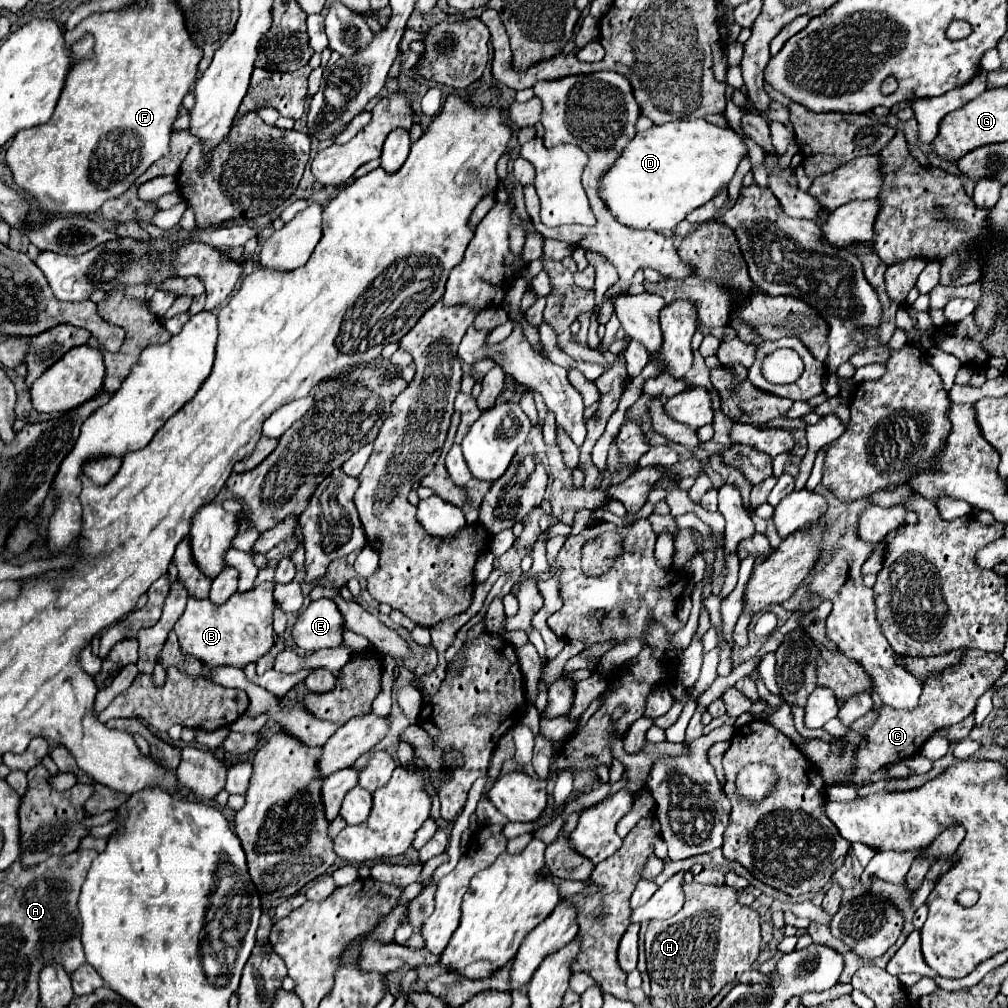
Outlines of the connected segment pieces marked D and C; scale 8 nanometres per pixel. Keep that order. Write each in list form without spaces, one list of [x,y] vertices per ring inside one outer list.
[[[706,119],[670,121],[638,133],[626,145],[620,161],[600,183],[602,199],[628,227],[674,229],[690,211],[702,207],[732,181],[740,161],[748,157],[746,137],[732,127],[718,127]]]
[[[970,649],[962,665],[954,665],[954,669],[942,673],[942,677],[930,677],[930,681],[922,683],[922,695],[920,695],[920,705],[912,713],[902,713],[892,707],[882,707],[878,709],[880,717],[874,723],[872,729],[862,733],[864,739],[868,739],[866,749],[854,751],[854,769],[852,769],[852,780],[843,784],[844,786],[856,786],[863,781],[870,779],[870,775],[890,763],[902,761],[904,757],[912,757],[918,753],[922,747],[922,741],[930,739],[934,729],[954,725],[968,715],[974,713],[976,701],[980,695],[984,695],[990,687],[992,681],[1000,679],[1006,671],[1006,659],[1002,653],[988,653],[988,651],[978,651]]]

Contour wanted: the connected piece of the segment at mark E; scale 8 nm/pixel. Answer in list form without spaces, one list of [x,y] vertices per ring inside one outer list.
[[[312,601],[292,627],[292,637],[300,649],[314,653],[324,647],[340,647],[344,619],[334,601]]]

